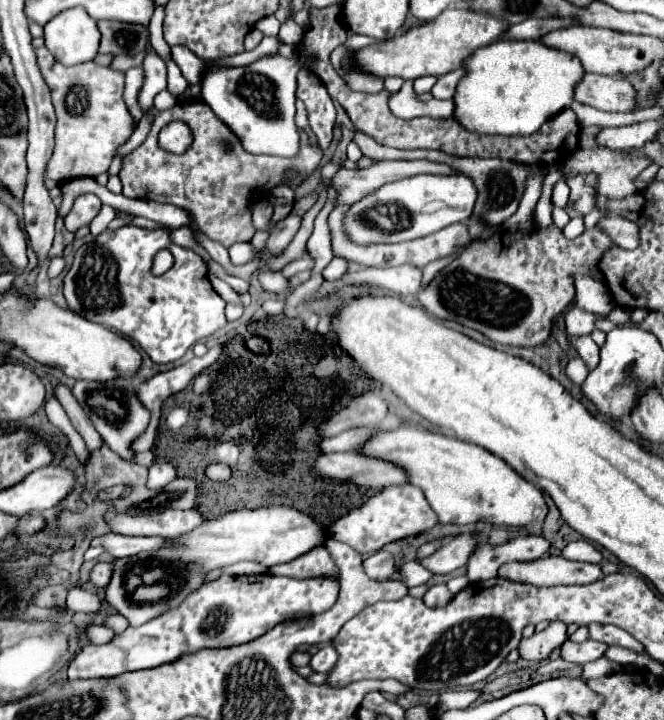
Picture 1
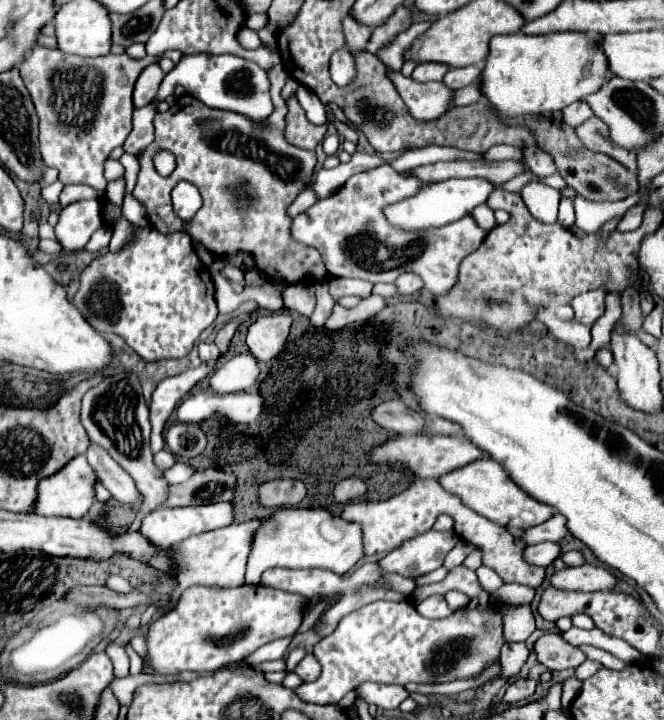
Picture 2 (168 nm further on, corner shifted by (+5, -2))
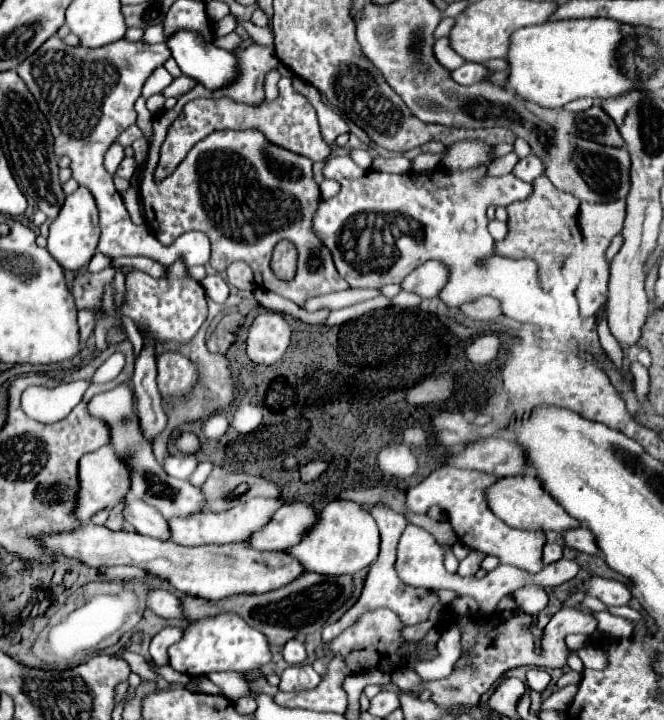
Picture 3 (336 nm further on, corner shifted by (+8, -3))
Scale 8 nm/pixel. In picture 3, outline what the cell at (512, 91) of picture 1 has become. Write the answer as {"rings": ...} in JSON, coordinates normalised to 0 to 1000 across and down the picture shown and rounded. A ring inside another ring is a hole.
{"rings":[[[867,25],[825,28],[816,36],[789,36],[771,47],[765,119],[777,133],[807,142],[822,150],[849,147],[867,136],[928,136],[961,122],[961,114],[946,108],[928,89],[925,72],[940,50],[958,50],[946,33],[928,39],[922,25]]]}

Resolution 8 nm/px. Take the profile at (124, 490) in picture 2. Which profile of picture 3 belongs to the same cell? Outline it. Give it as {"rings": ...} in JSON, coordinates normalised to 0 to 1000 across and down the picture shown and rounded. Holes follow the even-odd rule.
{"rings":[[[193,689],[190,694],[190,706],[187,706],[187,717],[196,725],[196,731],[217,744],[226,747],[238,747],[244,753],[259,750],[256,747],[256,733],[253,733],[253,722],[229,703],[220,703],[217,697]]]}

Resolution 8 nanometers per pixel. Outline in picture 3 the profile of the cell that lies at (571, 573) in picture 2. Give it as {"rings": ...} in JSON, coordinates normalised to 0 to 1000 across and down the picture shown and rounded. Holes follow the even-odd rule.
{"rings":[[[889,803],[883,806],[870,819],[880,819],[883,825],[892,825],[898,831],[904,831],[913,842],[943,842],[952,833],[952,822],[928,806],[916,806],[916,803]]]}

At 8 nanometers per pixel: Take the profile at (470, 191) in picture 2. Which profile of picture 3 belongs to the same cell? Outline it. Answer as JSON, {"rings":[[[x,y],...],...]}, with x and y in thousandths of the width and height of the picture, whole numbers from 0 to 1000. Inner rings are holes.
{"rings":[[[768,211],[768,214],[762,214],[762,217],[753,217],[753,219],[747,219],[747,222],[741,225],[741,231],[735,233],[735,242],[738,242],[738,244],[765,242],[765,239],[774,236],[774,231],[777,231],[780,222],[783,222],[783,219],[777,217],[777,211]]]}

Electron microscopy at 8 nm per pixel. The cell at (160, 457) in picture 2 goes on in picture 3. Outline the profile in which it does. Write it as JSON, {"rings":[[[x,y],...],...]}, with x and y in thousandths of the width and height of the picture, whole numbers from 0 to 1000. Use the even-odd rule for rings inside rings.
{"rings":[[[286,631],[286,633],[256,633],[247,642],[250,658],[256,658],[262,664],[277,664],[277,667],[286,664],[286,658],[295,653],[295,647],[298,647],[298,639],[295,639],[292,631]]]}

